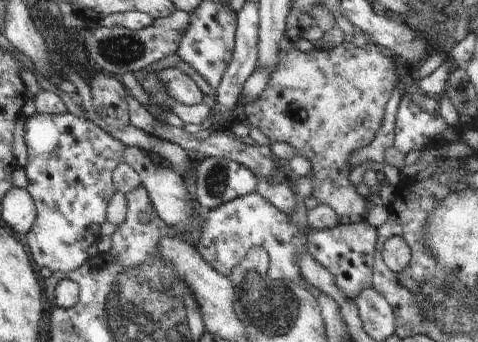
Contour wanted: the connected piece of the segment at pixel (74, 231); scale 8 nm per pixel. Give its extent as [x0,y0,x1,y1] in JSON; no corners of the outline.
[24,114,125,273]

